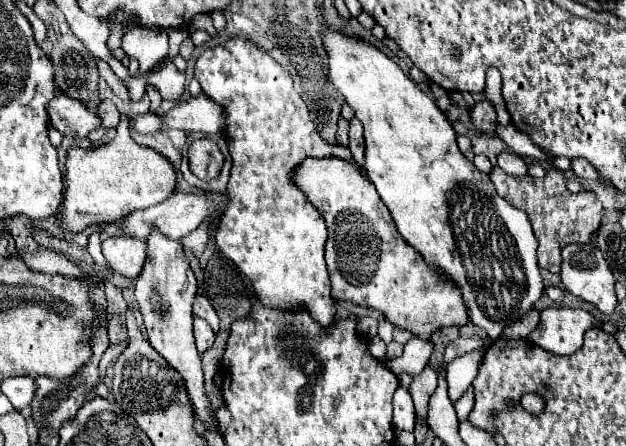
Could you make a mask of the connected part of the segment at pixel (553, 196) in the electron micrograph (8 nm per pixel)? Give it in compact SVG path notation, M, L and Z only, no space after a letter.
M495 166L489 176L501 198L505 198L511 206L527 212L527 216L533 224L533 232L539 240L539 248L537 248L539 266L549 272L559 274L561 250L567 244L591 242L593 234L599 230L601 218L605 214L601 202L597 200L597 196L593 192L579 192L579 194L569 192L565 172L561 172L561 170L549 168L545 178L531 178L531 176L513 178L513 176L505 174L499 166Z

